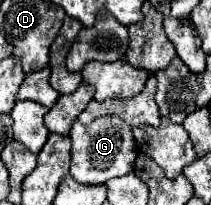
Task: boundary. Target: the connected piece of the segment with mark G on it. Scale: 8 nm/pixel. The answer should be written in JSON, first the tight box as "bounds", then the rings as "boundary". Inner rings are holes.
{"bounds":[70,117,136,185],"boundary":[[[100,117],[92,125],[82,125],[74,121],[70,129],[72,139],[72,165],[70,175],[84,185],[100,185],[112,177],[122,177],[134,169],[136,143],[132,137],[132,127],[128,127],[120,117]]]}

